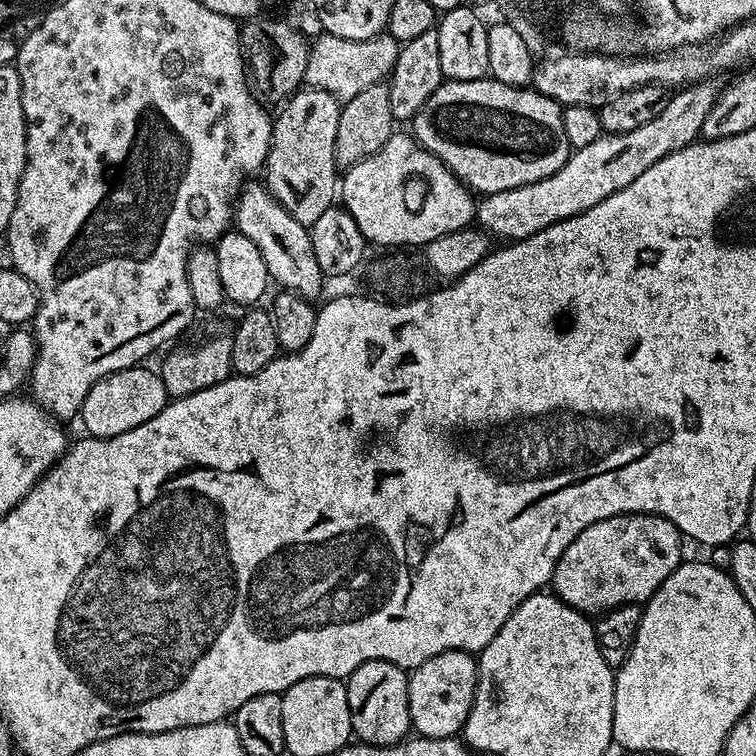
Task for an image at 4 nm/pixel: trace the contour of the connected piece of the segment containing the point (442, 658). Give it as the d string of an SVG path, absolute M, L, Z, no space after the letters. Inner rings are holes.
M446 650L422 666L411 669L408 677L410 718L416 736L426 738L456 738L463 733L464 723L472 709L476 693L476 666L478 660L473 653Z

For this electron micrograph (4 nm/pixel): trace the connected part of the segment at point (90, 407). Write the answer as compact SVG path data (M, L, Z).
M148 366L118 370L90 386L90 394L86 394L78 417L79 423L84 423L88 436L96 436L101 440L126 434L126 430L134 430L134 426L150 422L150 418L154 418L167 406L170 397L159 371L152 369L151 372L144 367Z

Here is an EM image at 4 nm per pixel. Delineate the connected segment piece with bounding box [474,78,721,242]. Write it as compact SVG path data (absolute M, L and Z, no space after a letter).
M709 78L673 91L658 118L646 122L646 126L638 126L638 130L601 134L597 140L590 142L590 146L575 149L562 170L552 176L514 190L485 195L477 203L475 223L489 237L501 236L501 241L515 242L538 234L538 230L554 222L598 206L598 202L610 198L610 194L630 186L638 174L646 174L654 162L682 150L688 144L697 143L702 122L721 94L716 83L715 79Z

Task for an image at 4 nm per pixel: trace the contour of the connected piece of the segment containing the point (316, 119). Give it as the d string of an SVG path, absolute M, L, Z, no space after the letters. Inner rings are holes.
M304 86L287 97L284 106L272 121L266 187L283 208L298 218L298 222L310 226L318 222L326 209L333 207L338 196L334 138L338 138L342 104L326 90Z

